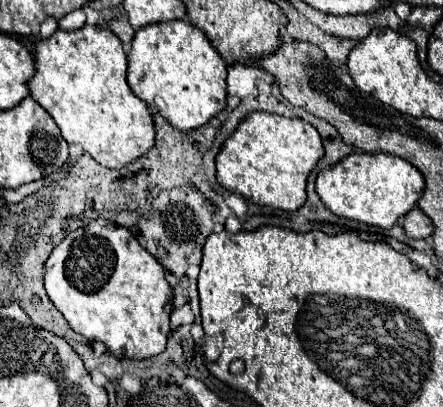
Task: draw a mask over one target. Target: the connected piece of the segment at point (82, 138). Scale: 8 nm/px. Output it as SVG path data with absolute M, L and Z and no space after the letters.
M84 24L82 28L78 30L56 30L50 38L44 38L44 40L38 40L36 46L34 46L34 66L36 66L36 74L28 80L28 90L32 94L32 98L46 110L50 112L50 116L54 118L54 122L60 126L60 132L64 136L66 142L70 144L78 144L82 146L82 150L86 154L90 154L96 162L100 162L102 166L108 166L108 168L122 168L130 162L134 162L136 158L144 156L152 146L154 146L154 124L152 124L152 116L150 116L150 110L148 110L148 104L144 104L128 86L126 82L126 52L122 50L122 42L118 40L118 36L114 32L110 32L108 28L100 28L100 26L90 26L90 24Z

